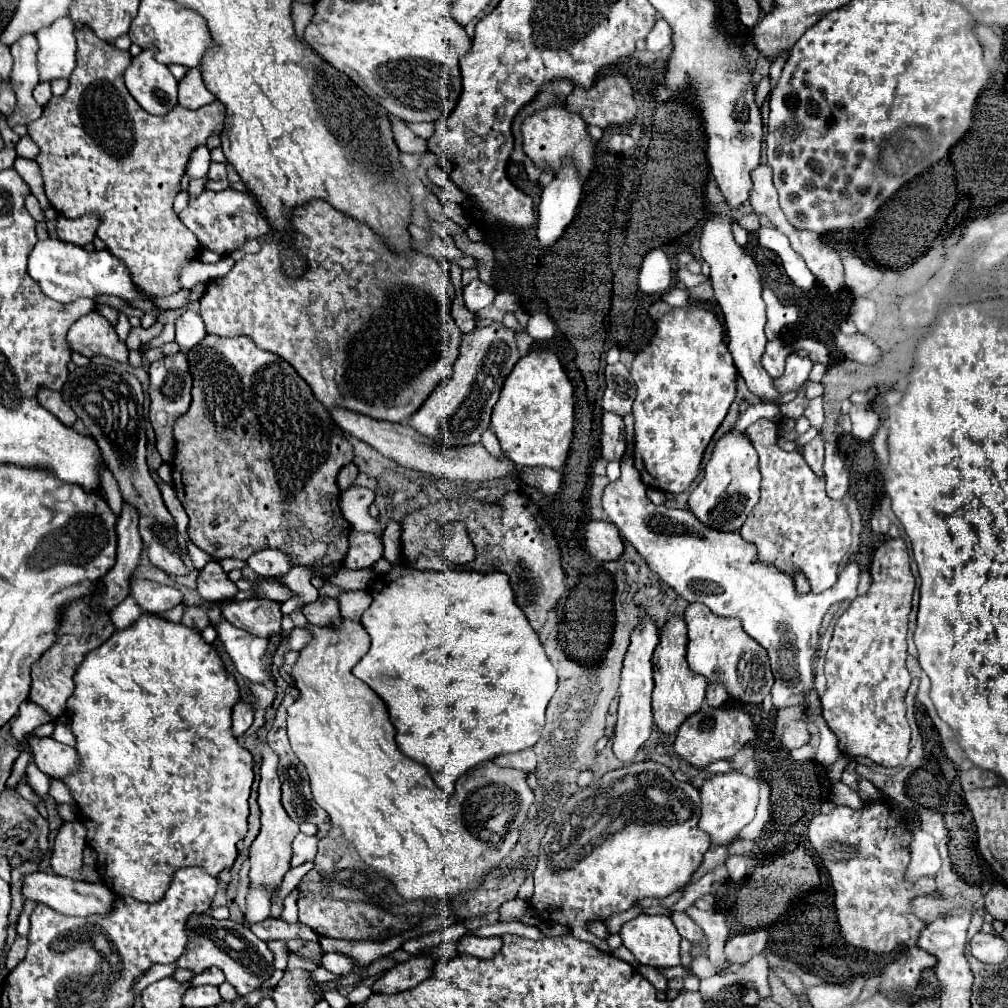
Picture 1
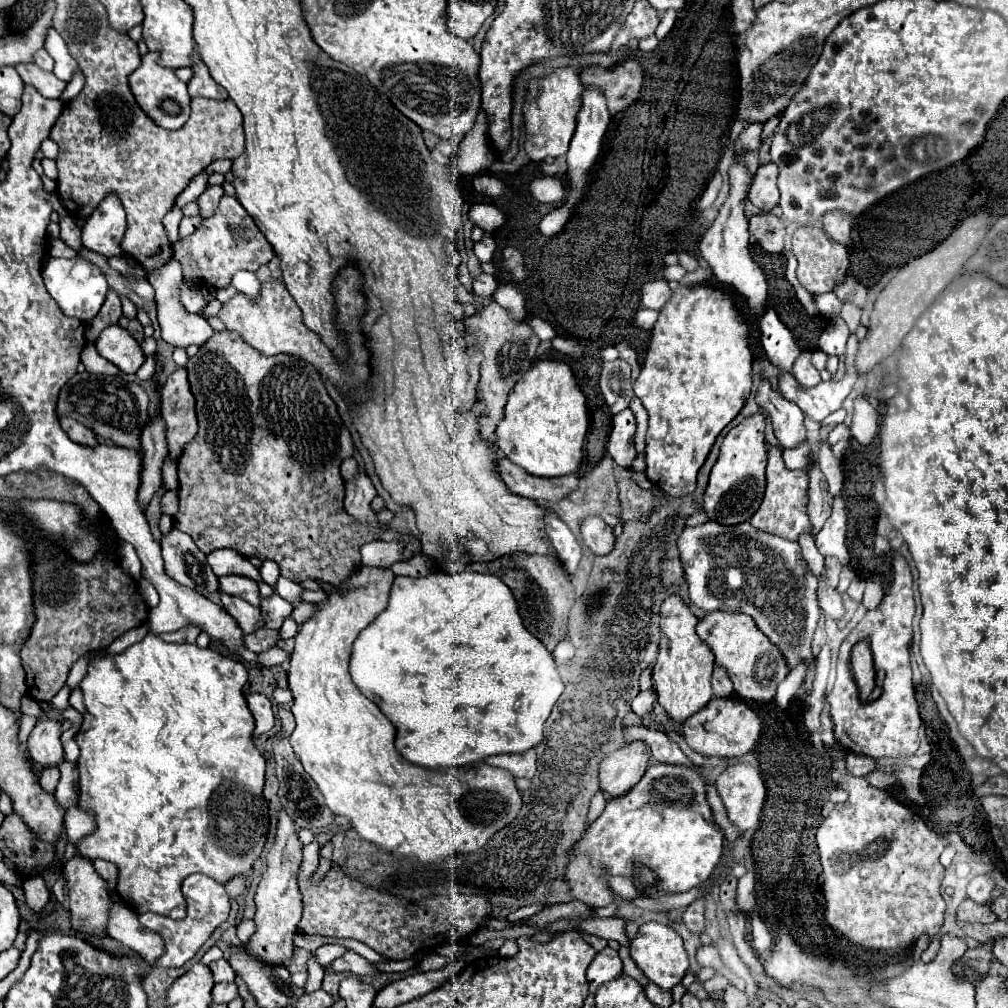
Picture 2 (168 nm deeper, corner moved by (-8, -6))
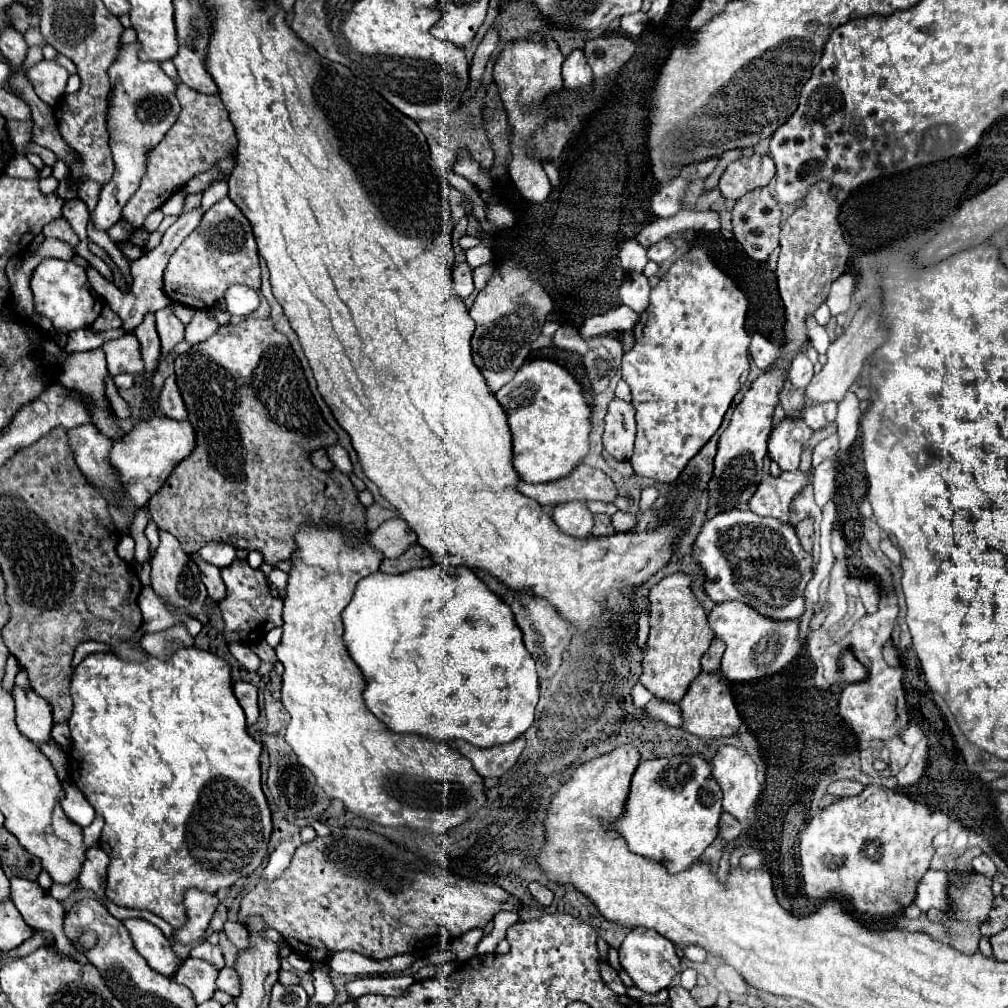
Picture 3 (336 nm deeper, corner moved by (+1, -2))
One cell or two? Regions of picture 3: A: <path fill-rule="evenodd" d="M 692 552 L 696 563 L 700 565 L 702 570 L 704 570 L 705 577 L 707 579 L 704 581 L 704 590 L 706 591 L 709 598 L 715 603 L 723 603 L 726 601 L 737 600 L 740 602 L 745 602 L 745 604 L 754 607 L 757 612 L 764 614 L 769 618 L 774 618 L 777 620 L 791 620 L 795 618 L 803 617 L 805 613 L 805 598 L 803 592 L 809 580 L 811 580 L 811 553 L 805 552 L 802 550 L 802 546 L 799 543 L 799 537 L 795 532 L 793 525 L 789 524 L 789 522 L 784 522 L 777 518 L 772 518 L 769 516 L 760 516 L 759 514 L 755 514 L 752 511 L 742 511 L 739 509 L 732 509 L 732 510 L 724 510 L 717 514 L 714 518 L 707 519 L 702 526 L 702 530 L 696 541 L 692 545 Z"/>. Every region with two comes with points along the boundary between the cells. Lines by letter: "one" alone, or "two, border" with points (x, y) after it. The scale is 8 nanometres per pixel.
A: one

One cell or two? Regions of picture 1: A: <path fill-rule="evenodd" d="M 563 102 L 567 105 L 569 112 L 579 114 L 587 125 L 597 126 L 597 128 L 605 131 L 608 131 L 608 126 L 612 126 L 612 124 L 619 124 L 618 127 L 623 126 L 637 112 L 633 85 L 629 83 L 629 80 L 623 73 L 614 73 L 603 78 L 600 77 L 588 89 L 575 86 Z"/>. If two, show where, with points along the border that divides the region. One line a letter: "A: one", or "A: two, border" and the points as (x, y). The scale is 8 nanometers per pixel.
A: one

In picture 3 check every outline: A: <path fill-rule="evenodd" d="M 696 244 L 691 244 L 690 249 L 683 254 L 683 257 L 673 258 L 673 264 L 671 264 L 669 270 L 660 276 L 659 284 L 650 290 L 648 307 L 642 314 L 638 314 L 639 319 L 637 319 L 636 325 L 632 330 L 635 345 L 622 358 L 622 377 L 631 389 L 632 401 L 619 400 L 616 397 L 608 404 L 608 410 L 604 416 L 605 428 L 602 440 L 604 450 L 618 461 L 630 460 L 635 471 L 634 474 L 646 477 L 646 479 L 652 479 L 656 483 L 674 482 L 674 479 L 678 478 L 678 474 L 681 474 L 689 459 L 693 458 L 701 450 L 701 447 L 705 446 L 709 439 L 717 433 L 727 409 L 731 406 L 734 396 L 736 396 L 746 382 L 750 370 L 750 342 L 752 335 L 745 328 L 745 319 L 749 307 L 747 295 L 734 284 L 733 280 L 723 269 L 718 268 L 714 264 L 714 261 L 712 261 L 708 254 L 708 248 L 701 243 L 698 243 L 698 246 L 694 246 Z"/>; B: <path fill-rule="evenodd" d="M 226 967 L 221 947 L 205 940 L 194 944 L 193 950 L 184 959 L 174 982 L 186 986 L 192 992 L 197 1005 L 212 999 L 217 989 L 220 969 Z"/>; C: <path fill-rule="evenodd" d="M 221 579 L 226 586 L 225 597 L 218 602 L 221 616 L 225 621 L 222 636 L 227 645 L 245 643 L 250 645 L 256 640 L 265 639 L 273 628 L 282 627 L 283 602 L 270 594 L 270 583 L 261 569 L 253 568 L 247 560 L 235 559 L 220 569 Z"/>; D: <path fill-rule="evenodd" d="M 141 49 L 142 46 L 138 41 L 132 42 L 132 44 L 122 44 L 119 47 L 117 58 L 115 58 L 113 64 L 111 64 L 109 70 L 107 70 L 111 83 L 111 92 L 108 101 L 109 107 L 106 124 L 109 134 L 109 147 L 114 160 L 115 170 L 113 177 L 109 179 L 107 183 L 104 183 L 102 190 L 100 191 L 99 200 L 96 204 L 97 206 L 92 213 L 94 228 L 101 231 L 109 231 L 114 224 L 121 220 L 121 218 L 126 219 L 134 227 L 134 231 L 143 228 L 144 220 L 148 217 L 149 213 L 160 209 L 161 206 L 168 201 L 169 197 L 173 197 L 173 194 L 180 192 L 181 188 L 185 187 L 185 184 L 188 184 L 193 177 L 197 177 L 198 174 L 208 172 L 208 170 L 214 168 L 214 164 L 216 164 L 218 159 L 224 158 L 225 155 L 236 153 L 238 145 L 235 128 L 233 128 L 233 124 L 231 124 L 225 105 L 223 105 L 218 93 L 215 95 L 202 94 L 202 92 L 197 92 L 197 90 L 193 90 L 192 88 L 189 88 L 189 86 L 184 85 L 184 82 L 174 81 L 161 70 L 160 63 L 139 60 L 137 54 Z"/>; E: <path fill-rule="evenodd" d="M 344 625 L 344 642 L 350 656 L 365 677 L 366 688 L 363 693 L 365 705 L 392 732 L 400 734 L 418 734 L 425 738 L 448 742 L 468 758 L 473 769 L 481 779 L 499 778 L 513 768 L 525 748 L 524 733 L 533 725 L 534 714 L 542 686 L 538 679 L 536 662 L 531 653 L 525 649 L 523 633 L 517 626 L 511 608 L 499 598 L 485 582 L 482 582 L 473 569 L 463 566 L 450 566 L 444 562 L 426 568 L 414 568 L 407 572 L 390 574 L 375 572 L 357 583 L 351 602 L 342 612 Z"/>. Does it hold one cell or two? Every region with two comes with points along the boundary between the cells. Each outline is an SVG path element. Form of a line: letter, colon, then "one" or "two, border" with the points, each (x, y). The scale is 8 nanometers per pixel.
A: two, border (632, 402), (635, 410), (635, 436), (630, 459)
B: two, border (188, 957), (205, 959), (219, 969)
C: one
D: two, border (177, 82), (175, 94), (179, 113), (149, 152), (138, 187), (121, 210), (122, 217)
E: two, border (523, 736), (487, 747), (475, 745), (462, 738), (457, 738), (451, 743)

